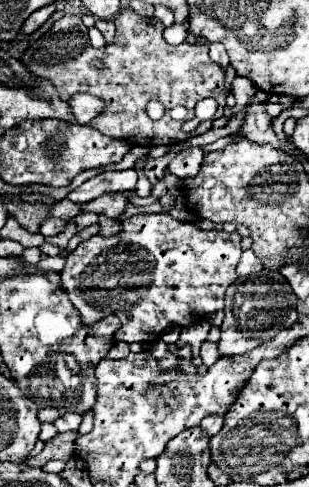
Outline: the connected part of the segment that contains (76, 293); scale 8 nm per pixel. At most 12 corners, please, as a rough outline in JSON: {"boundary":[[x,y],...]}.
{"boundary":[[138,213],[68,253],[84,325],[152,343],[224,309],[238,231]]}

